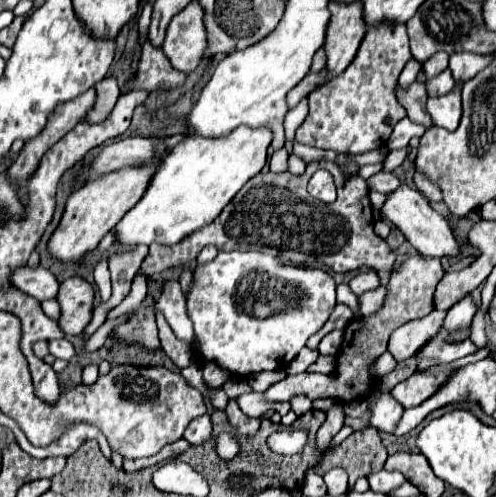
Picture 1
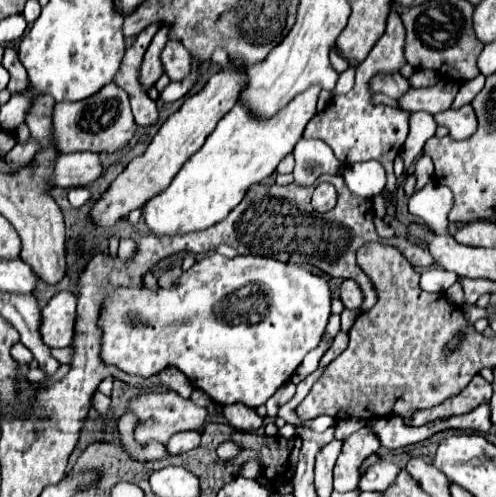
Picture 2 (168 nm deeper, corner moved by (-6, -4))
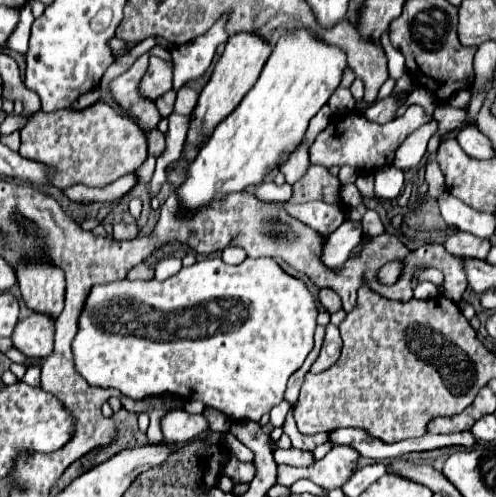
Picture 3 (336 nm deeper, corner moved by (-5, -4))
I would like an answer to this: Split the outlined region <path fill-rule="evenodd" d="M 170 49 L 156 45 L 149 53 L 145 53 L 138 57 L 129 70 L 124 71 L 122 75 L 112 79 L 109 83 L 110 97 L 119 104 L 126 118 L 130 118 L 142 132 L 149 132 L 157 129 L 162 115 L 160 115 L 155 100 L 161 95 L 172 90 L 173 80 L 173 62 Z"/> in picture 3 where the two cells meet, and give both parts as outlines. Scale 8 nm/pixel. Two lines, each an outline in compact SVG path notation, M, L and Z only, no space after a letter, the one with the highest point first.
M156 45L149 53L138 57L129 70L112 79L109 83L110 97L119 104L126 118L130 118L142 132L157 129L162 115L153 101L142 98L139 91L139 82L147 72L150 58L157 56L165 61L172 61L170 49Z
M152 56L147 72L139 82L142 98L155 102L161 95L172 90L173 71L173 62Z

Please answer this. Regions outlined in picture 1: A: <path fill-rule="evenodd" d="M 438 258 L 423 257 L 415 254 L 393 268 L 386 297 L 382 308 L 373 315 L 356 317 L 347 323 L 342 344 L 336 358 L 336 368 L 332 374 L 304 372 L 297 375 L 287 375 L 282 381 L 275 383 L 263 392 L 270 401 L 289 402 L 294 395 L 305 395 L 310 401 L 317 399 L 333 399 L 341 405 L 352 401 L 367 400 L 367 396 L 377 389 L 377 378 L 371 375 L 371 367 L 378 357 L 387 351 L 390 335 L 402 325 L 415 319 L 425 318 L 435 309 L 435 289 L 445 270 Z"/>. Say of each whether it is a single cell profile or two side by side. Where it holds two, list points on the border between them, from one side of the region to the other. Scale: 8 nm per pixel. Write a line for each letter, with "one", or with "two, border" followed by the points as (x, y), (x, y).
A: one

